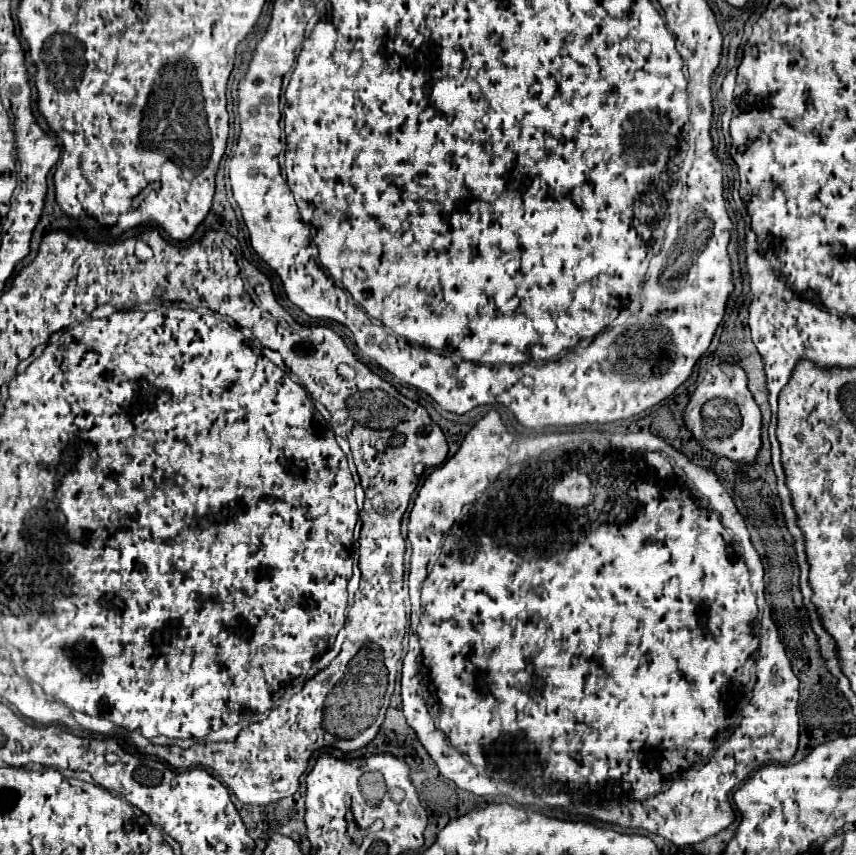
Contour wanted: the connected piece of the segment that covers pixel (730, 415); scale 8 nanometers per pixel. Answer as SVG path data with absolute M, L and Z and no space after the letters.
M728 362L712 366L690 396L684 410L684 426L710 454L754 466L762 448L762 414L746 384L746 372L740 366Z

